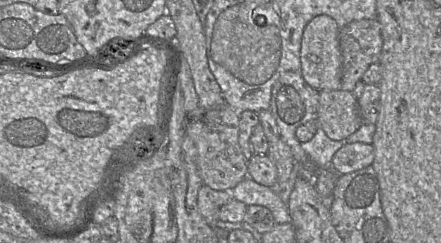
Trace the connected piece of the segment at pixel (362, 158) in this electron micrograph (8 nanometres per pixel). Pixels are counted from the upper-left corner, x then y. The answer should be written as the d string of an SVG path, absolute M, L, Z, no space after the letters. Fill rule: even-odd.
M346 143L334 154L331 168L338 175L343 175L372 165L374 158L375 153L372 144Z

